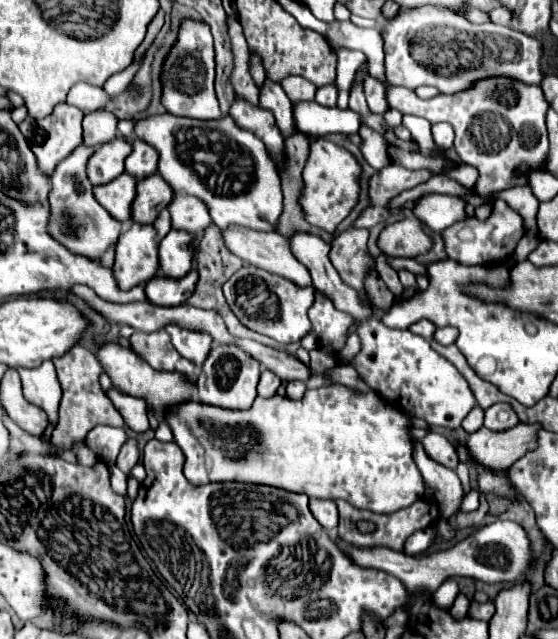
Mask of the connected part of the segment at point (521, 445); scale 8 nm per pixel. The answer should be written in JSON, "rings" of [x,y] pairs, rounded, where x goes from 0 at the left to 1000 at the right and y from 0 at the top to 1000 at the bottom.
{"rings":[[[928,664],[903,676],[860,670],[839,682],[835,701],[857,729],[875,736],[903,736],[935,717],[950,701],[957,701],[964,670],[964,664]]]}

